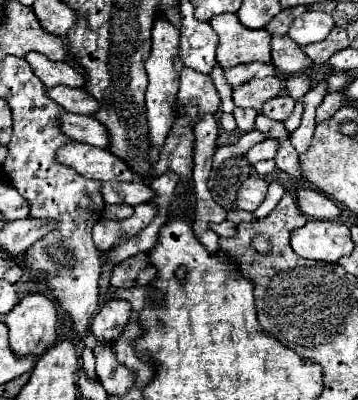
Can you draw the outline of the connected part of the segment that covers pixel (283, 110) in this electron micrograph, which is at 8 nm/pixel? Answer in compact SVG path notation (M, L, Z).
M286 94L276 96L270 102L264 102L264 106L262 106L264 116L268 116L272 120L280 120L280 122L284 122L292 114L292 110L294 110L294 100Z

